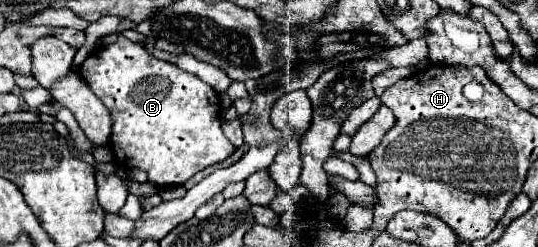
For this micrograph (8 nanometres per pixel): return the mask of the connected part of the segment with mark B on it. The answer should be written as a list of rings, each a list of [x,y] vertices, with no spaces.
[[[118,36],[116,44],[90,54],[82,62],[80,74],[110,112],[110,148],[120,168],[140,168],[148,174],[148,182],[156,186],[178,186],[190,180],[198,170],[222,162],[234,152],[234,146],[220,128],[220,98],[214,88],[202,82],[198,76],[180,70],[176,64],[152,56],[140,44]]]

